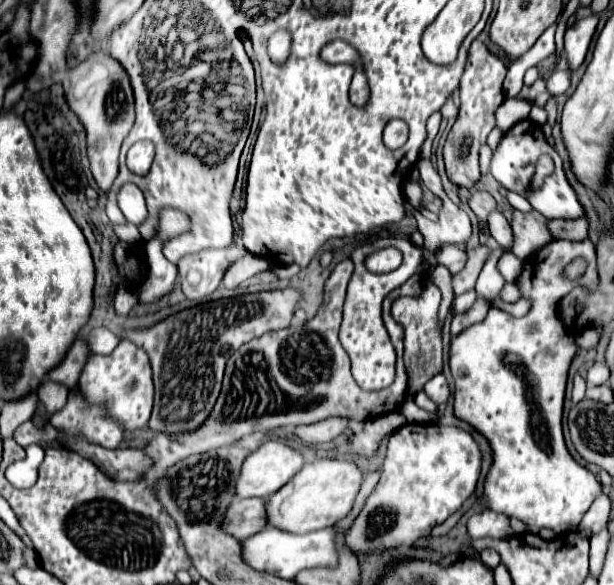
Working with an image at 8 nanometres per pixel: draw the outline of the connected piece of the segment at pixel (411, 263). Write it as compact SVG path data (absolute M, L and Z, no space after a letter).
M399 237L399 251L403 253L401 265L391 273L381 273L381 275L371 273L365 267L365 259L369 257L369 251L379 251L377 247L381 247L381 241L363 245L363 247L355 249L353 255L351 255L351 259L355 263L355 273L353 273L353 277L349 281L345 309L343 309L343 323L341 323L341 333L339 333L341 345L345 347L345 351L351 357L353 377L367 391L389 387L393 383L393 377L395 377L395 349L393 349L393 343L391 343L391 339L387 335L387 329L385 329L383 317L381 317L383 299L387 297L387 293L401 287L411 275L423 271L423 267L425 269L435 267L435 255L431 251L415 247L409 239Z

